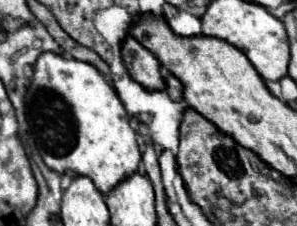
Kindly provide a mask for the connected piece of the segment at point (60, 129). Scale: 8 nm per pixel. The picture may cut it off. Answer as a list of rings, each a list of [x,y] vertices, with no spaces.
[[[41,53],[35,63],[33,81],[27,89],[27,115],[29,123],[33,125],[35,139],[39,141],[39,153],[45,161],[45,165],[59,175],[69,175],[71,179],[83,175],[91,177],[95,187],[107,195],[107,189],[111,185],[119,185],[127,173],[135,173],[141,161],[141,151],[137,145],[137,135],[129,125],[129,115],[123,109],[123,103],[119,101],[115,89],[105,81],[105,77],[89,63],[77,61],[77,59],[63,59],[55,53]]]

